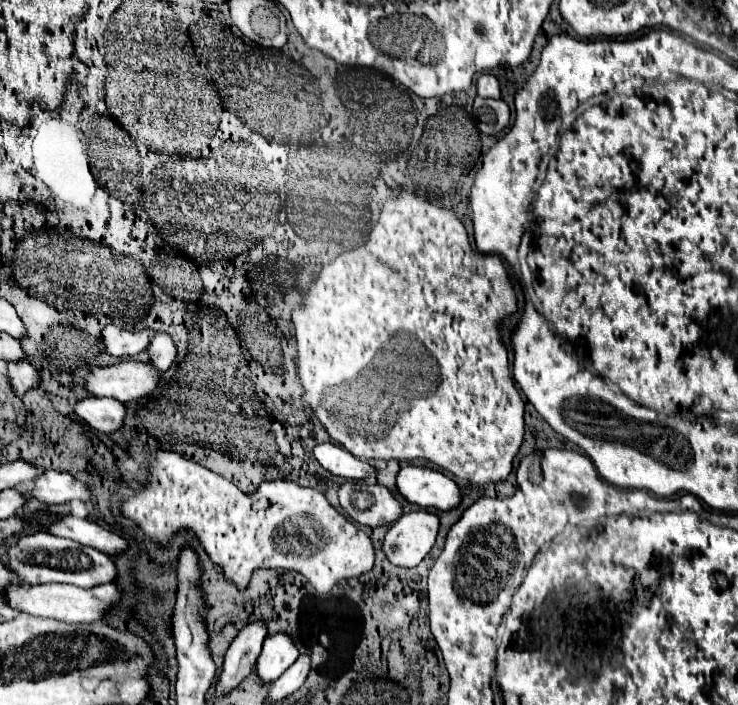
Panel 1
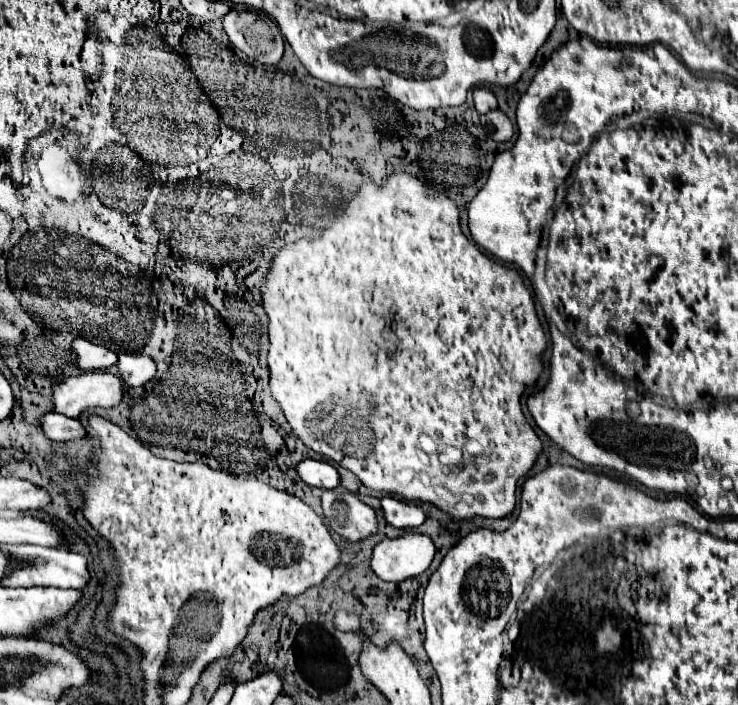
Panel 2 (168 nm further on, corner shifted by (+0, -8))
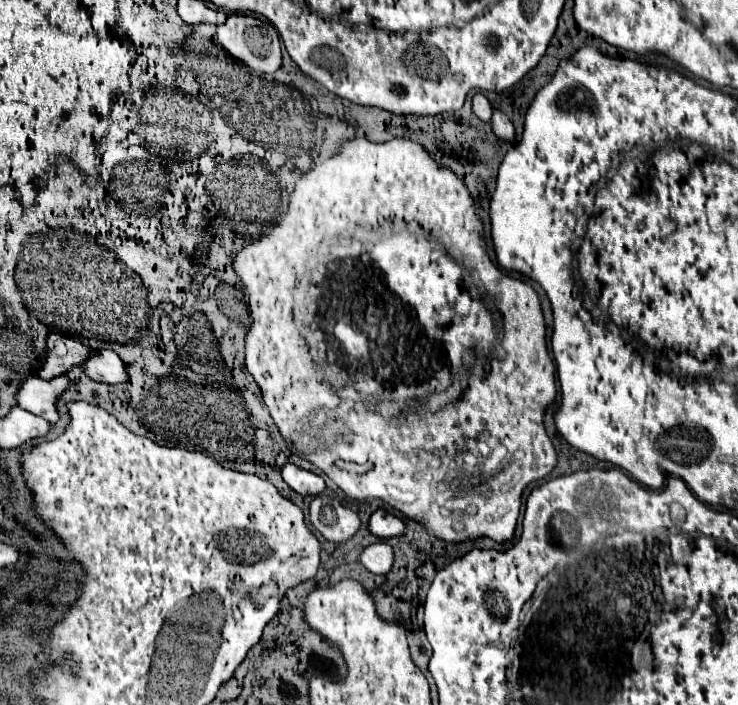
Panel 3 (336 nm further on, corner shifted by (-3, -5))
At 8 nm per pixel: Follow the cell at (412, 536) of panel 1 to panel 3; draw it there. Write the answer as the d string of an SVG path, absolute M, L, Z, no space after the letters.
M386 541L368 545L360 555L360 563L374 575L386 575L394 565L394 549Z

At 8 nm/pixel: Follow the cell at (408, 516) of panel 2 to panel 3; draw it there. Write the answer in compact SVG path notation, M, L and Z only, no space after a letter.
M376 509L370 517L370 533L374 533L380 539L390 539L394 535L400 535L406 531L406 521L402 517L396 517L388 513L386 509Z

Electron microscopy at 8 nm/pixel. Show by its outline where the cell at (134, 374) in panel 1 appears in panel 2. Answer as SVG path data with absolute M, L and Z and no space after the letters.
M83 372L51 384L53 412L79 418L85 408L113 408L123 398L123 382L109 372Z

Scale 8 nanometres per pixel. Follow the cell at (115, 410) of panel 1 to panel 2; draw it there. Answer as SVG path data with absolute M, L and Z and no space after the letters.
M47 412L39 418L39 428L49 440L75 440L75 438L85 438L85 428L81 426L79 420L67 418L57 412Z

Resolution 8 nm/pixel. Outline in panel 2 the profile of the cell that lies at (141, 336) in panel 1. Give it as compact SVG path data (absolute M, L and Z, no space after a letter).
M85 338L73 340L71 350L75 356L73 364L81 370L103 370L103 368L109 368L117 362L117 354L113 350L109 350L105 346L91 344Z

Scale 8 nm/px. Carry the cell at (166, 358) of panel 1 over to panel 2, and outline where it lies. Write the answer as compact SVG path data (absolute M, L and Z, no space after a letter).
M119 354L115 366L127 386L143 386L155 376L155 362L143 354Z

